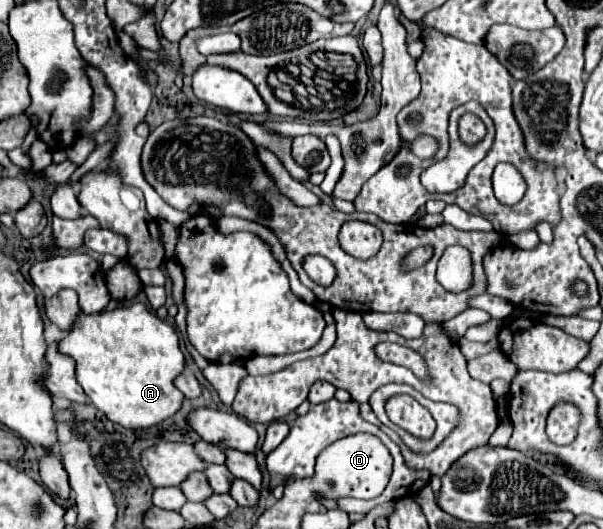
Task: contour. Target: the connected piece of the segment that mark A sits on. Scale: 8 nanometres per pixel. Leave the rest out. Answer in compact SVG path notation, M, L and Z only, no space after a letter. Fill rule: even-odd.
M129 304L113 310L101 310L99 314L79 314L71 330L59 340L59 352L75 360L77 382L91 398L93 406L101 410L111 422L125 428L149 428L175 414L183 402L183 394L175 388L173 378L181 374L185 356L179 348L179 338L173 326L159 320L149 312L145 304Z

